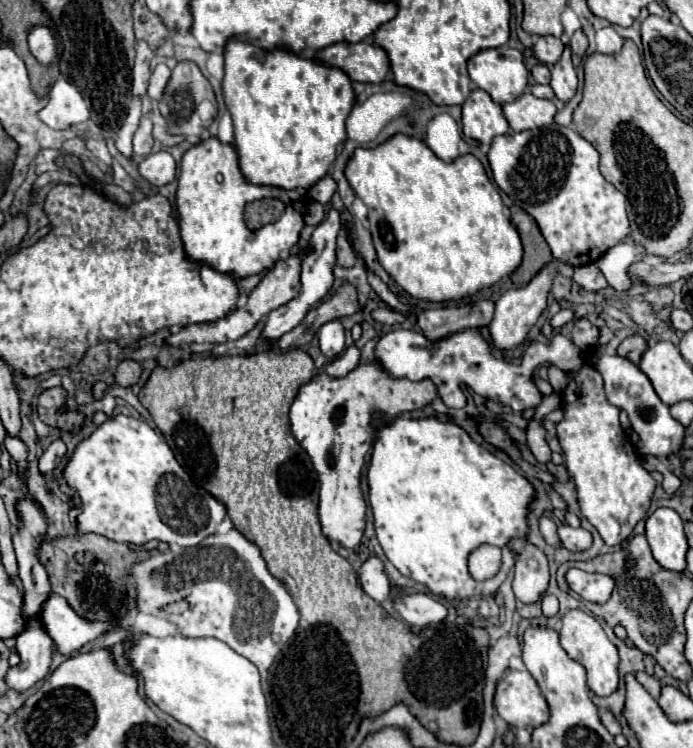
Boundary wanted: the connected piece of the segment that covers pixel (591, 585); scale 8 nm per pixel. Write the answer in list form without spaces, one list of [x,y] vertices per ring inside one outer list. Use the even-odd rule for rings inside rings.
[[[572,570],[566,572],[566,582],[568,582],[572,592],[582,596],[584,600],[598,602],[598,604],[608,602],[608,596],[612,596],[612,592],[616,588],[616,580],[612,580],[610,576],[606,576],[606,578],[594,578],[594,576],[590,576],[590,578],[574,582],[574,572]]]

